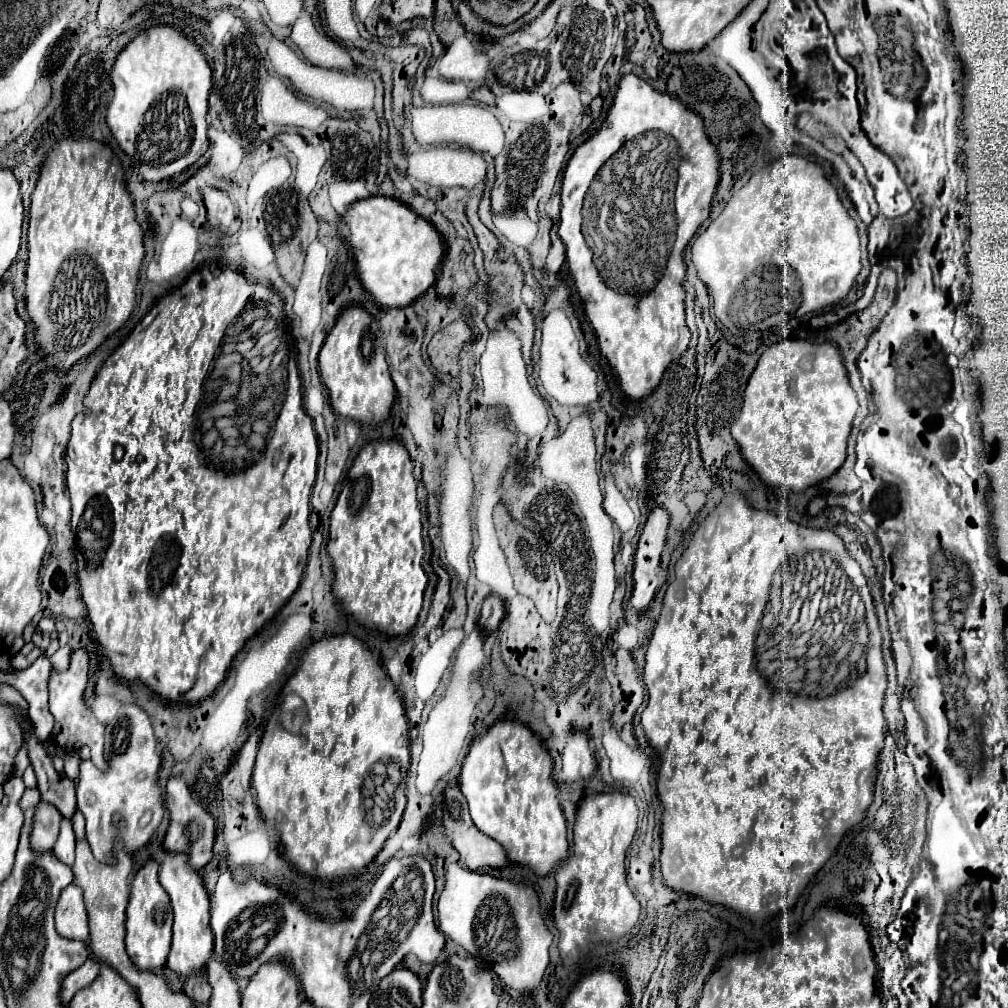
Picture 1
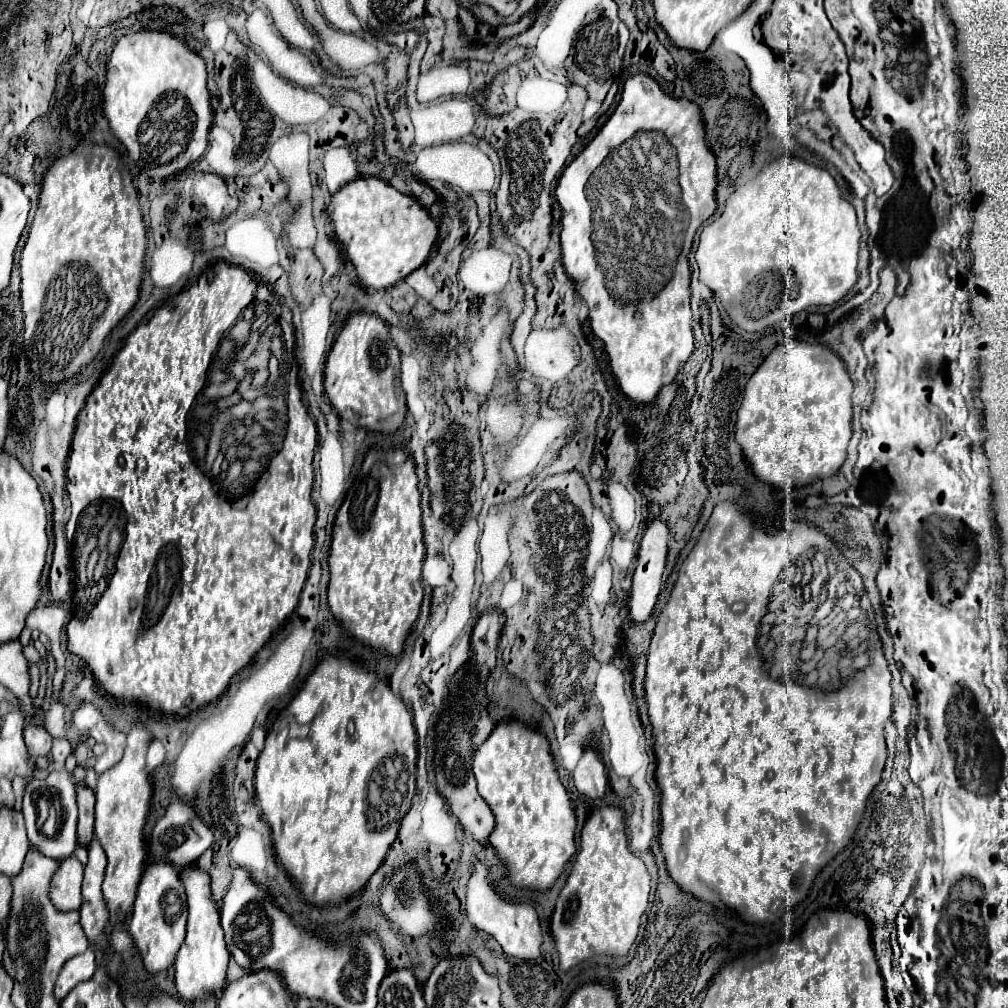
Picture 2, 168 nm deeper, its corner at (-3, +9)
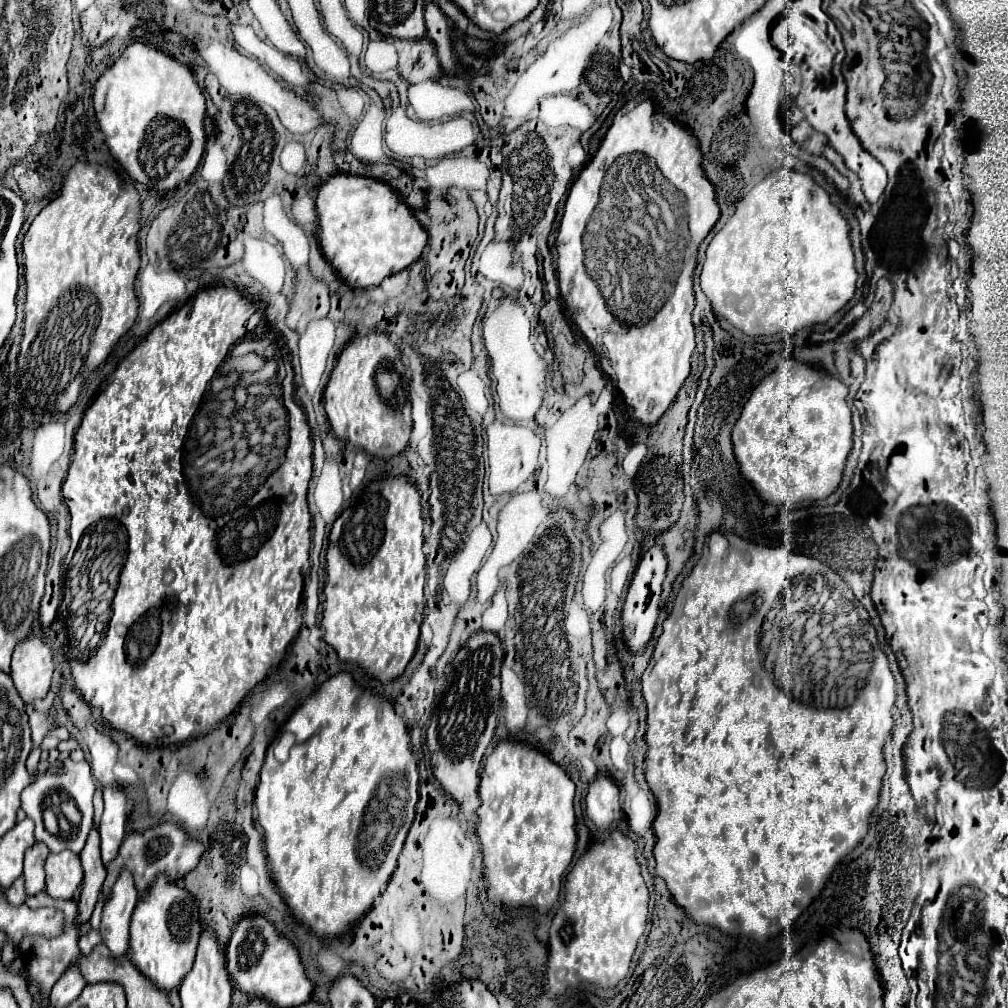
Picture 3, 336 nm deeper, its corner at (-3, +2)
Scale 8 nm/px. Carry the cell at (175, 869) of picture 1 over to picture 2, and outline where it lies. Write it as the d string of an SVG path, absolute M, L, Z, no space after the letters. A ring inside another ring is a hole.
M188 865L180 873L180 881L186 891L188 927L186 927L186 939L176 955L176 963L174 963L176 979L174 981L176 981L178 995L186 1001L194 1001L196 997L204 997L204 993L216 993L220 987L224 987L226 965L228 965L230 953L224 943L218 905L212 899L208 873L198 871L194 865Z

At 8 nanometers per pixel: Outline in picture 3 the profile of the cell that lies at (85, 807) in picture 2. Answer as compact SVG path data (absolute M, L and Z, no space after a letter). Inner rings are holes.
M90 830L90 836L86 840L84 850L80 852L82 866L84 866L84 880L82 880L82 892L80 892L80 902L78 902L78 914L76 914L76 924L86 924L92 916L92 910L98 902L100 888L106 880L106 868L102 864L100 856L100 834L98 830Z

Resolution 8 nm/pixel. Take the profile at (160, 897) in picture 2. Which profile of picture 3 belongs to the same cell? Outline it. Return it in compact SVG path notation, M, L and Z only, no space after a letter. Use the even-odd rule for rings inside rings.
M158 878L148 894L138 902L130 924L130 954L132 964L156 984L160 990L174 990L194 964L202 924L198 906L190 892L178 884Z

